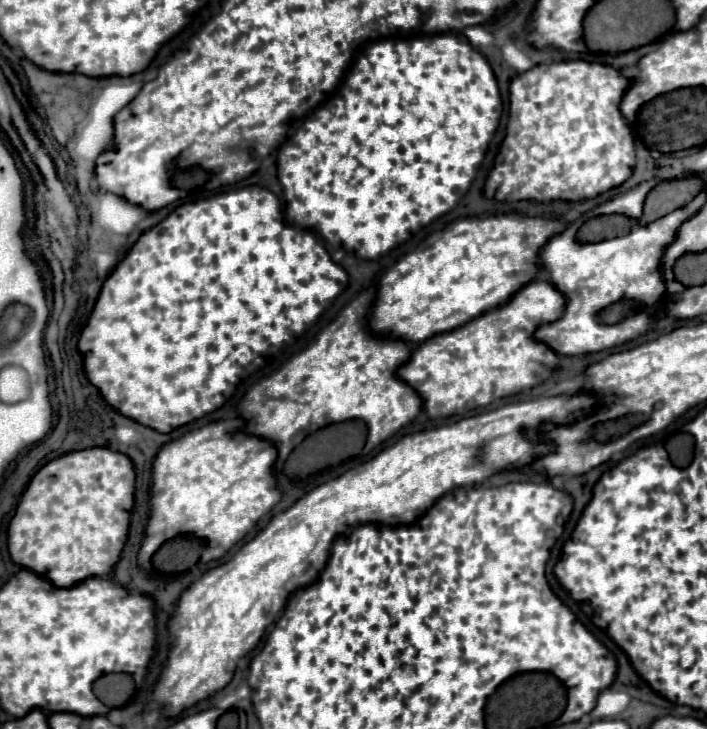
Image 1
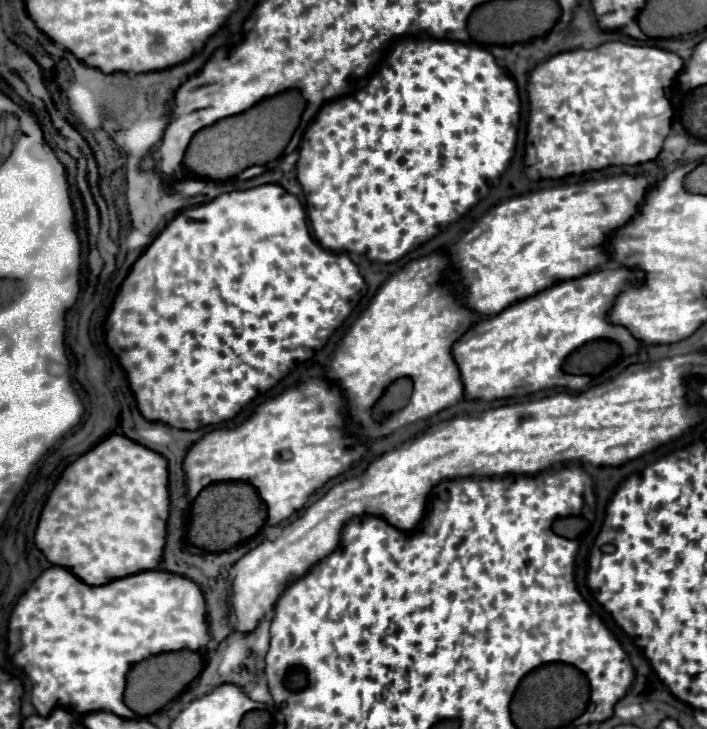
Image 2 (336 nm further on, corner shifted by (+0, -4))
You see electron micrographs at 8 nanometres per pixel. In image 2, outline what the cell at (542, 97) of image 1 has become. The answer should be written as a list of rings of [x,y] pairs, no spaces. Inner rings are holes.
[[[607,42],[593,50],[571,50],[551,56],[535,66],[529,76],[529,122],[525,148],[525,174],[531,180],[579,176],[607,166],[635,166],[655,160],[671,128],[671,104],[665,88],[675,82],[683,60],[653,46]]]

